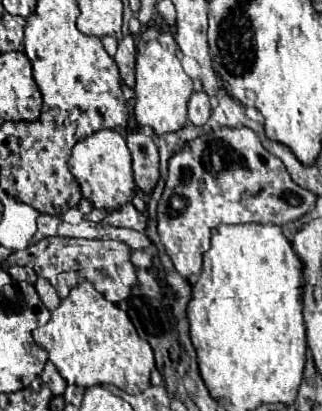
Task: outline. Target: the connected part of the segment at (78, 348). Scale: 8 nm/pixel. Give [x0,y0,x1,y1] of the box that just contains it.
[33,281,155,395]

